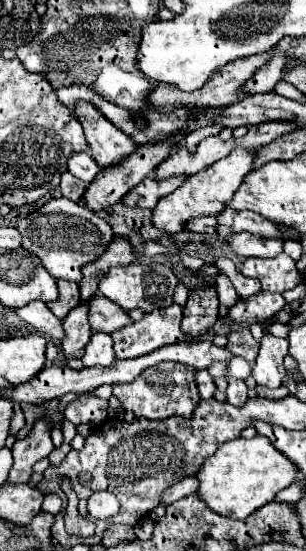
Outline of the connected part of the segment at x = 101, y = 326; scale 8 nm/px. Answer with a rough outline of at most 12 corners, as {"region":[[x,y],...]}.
{"region":[[103,295],[89,299],[95,333],[117,331],[131,319]]}

